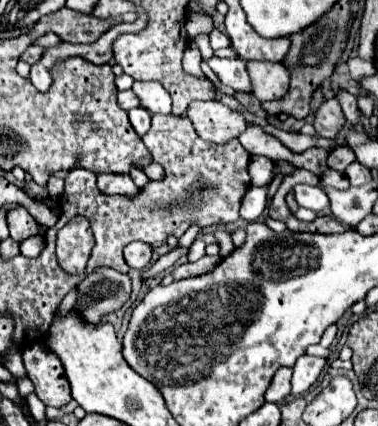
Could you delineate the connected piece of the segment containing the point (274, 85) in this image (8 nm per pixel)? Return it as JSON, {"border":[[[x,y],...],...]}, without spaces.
{"border":[[[250,61],[246,63],[248,75],[252,81],[252,95],[260,101],[274,101],[286,95],[290,75],[282,63],[262,63]]]}

